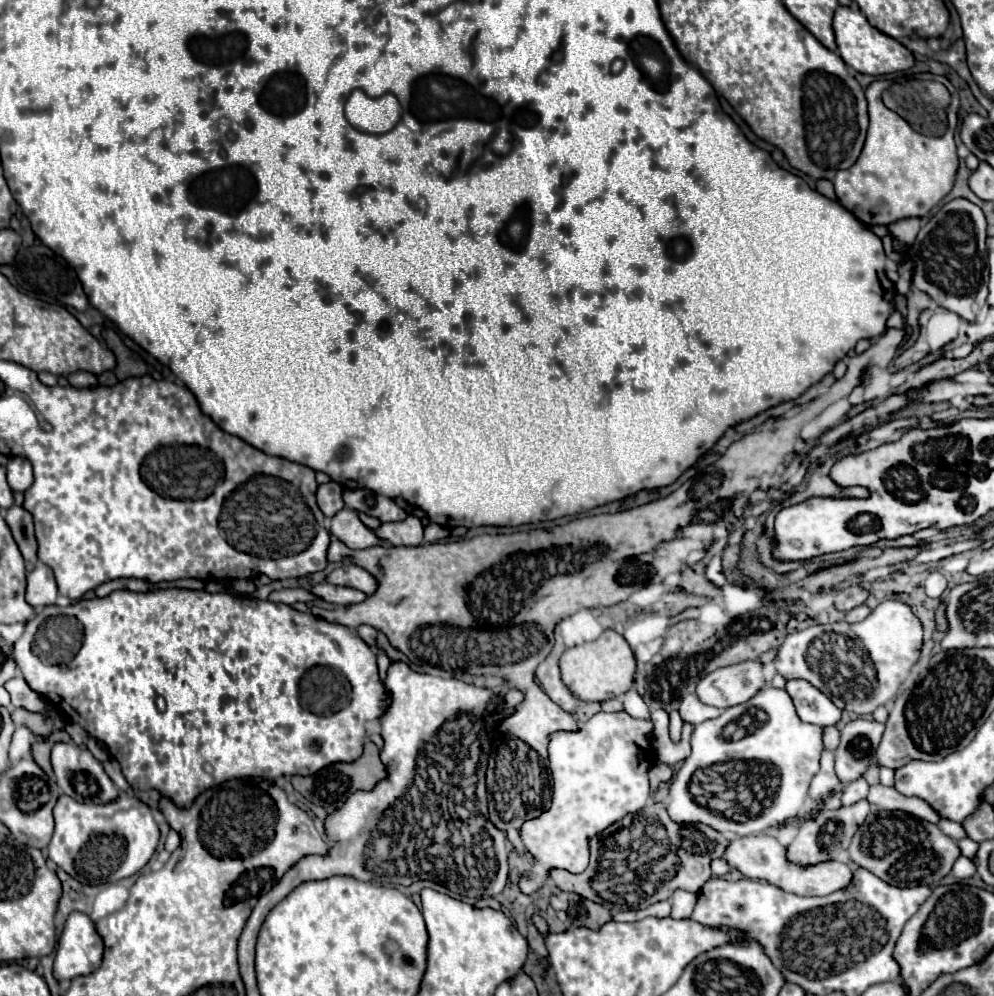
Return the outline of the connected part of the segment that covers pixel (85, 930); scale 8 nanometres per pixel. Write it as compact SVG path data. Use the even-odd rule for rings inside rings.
M71 912L59 938L53 976L57 980L89 976L99 968L101 956L103 940L97 934L91 918L81 912Z

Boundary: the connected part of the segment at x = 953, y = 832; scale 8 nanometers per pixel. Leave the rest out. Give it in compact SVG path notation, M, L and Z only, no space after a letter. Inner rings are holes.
M939 820L939 828L953 840L961 840L967 836L965 828L959 822L951 822L951 820Z

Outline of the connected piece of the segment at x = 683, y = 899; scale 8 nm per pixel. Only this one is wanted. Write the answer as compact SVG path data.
M677 890L671 898L671 916L673 918L689 918L695 904L697 904L697 896L693 892L685 892L685 890Z

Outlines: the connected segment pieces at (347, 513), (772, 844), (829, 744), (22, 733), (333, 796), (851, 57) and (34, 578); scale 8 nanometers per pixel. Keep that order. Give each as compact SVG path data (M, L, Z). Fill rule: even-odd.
M343 508L331 518L331 534L345 542L349 548L371 548L371 546L389 546L373 530L369 530L357 516L357 512Z
M759 836L759 838L743 838L733 840L725 852L725 860L731 868L737 868L751 880L767 880L773 886L783 888L785 892L797 896L827 896L841 888L847 888L853 880L853 866L843 862L823 862L817 866L799 866L791 864L785 858L785 846L781 846L773 836Z
M827 726L823 728L823 744L827 750L835 750L839 746L839 730L835 726Z
M17 726L11 742L11 760L21 760L31 754L31 744L33 744L33 732L25 726Z
M367 740L365 742L365 752L363 752L363 756L359 760L355 760L351 764L327 766L327 768L319 770L313 776L307 776L307 778L293 776L291 784L307 800L311 800L313 804L317 804L317 806L321 806L321 808L325 808L329 812L329 810L337 808L341 796L351 796L357 790L369 790L369 788L373 788L373 784L377 784L377 780L385 780L385 776L387 776L387 772L385 772L385 766L379 760L379 748L371 740Z
M839 6L837 8L835 18L833 18L833 32L835 32L839 56L855 72L869 74L869 76L883 76L883 74L909 70L913 66L913 62L915 62L913 54L905 46L901 46L897 40L881 34L877 28L873 28L867 22L867 18L861 12L857 12L857 10L849 8L849 6Z
M39 562L35 566L35 570L27 574L27 592L25 592L27 604L33 606L33 608L51 606L51 604L55 604L57 596L59 594L57 594L53 570Z

